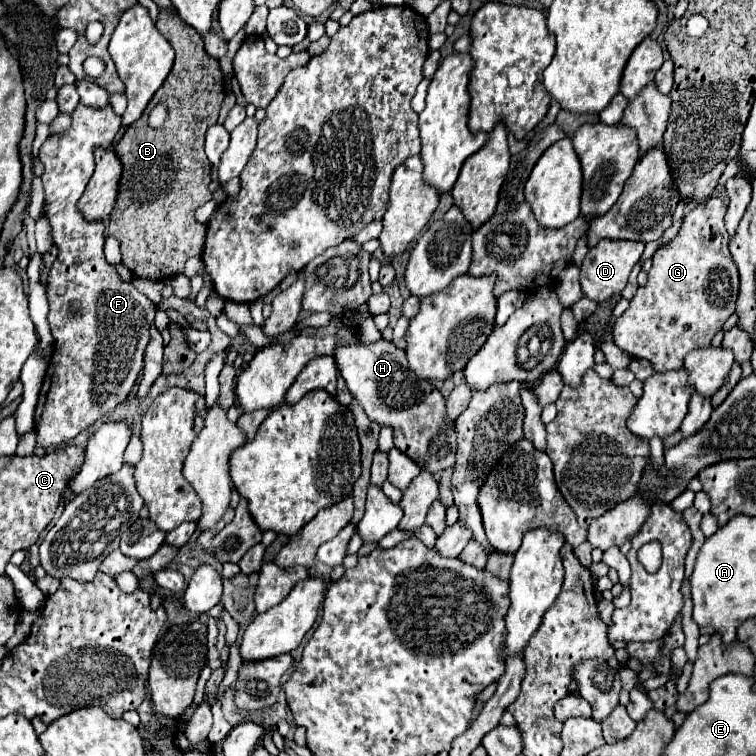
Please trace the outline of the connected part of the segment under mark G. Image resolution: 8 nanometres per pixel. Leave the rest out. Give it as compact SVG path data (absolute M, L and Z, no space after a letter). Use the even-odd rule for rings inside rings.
M707 198L685 216L681 230L669 244L669 248L661 248L653 254L653 268L649 270L647 284L639 286L635 298L629 302L629 308L623 316L617 318L613 326L615 344L631 358L649 360L655 372L681 370L685 354L693 348L703 348L711 344L713 336L723 328L725 320L735 312L739 274L729 254L729 234L723 222L725 210L727 204L721 198Z

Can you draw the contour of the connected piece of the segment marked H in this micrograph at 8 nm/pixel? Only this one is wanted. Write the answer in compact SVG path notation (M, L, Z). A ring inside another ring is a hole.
M379 340L375 344L349 344L337 348L335 360L349 392L363 406L365 414L379 426L393 428L395 448L433 474L455 464L455 422L443 418L445 398L431 382L417 378L415 372L409 370L401 348L389 340Z

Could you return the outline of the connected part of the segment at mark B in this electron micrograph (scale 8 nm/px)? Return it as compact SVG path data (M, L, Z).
M161 10L155 26L175 50L171 74L151 100L165 102L167 118L161 128L149 128L145 124L147 114L143 114L115 144L115 152L123 162L123 176L119 198L111 212L109 236L121 242L123 264L135 276L165 280L183 274L185 262L203 250L205 226L195 220L195 210L213 198L207 188L211 164L207 162L203 140L207 128L217 122L225 88L217 60L205 52L201 36L191 26L171 10Z

